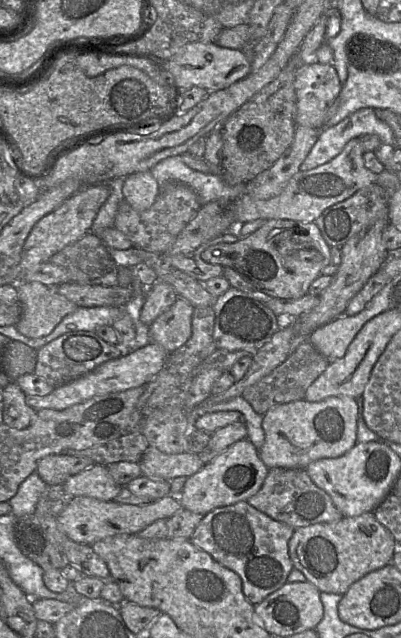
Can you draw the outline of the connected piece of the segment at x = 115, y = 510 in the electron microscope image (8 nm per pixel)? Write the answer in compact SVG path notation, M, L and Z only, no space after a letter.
M167 495L159 500L140 506L119 504L115 501L106 502L86 496L76 496L67 499L67 505L57 517L57 521L61 530L70 540L80 544L92 545L108 537L137 535L154 521L168 519L182 508L178 497L173 495Z

